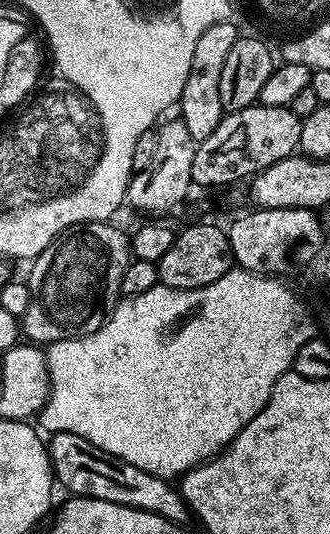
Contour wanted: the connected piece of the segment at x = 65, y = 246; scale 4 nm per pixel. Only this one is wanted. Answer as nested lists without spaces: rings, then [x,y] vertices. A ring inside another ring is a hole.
[[[84,221],[82,225],[72,225],[70,229],[63,230],[57,238],[53,240],[48,250],[39,256],[32,258],[31,265],[33,270],[27,276],[27,284],[29,287],[29,306],[24,317],[20,318],[21,328],[24,336],[30,342],[36,343],[41,347],[48,347],[54,341],[66,341],[68,337],[83,337],[87,333],[93,333],[99,326],[104,323],[106,317],[113,311],[113,306],[118,304],[121,297],[121,280],[123,279],[123,271],[129,266],[131,260],[131,250],[129,248],[129,237],[121,229],[116,229],[113,223],[109,221]]]

